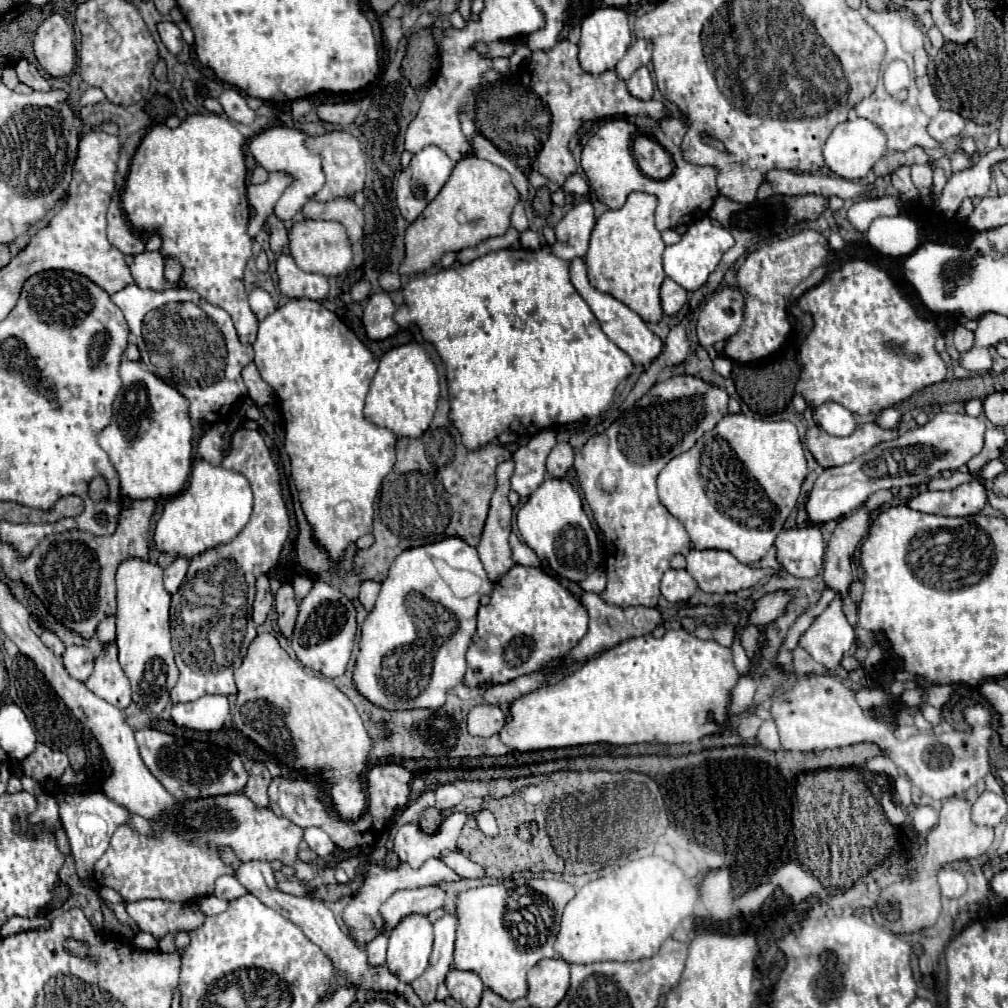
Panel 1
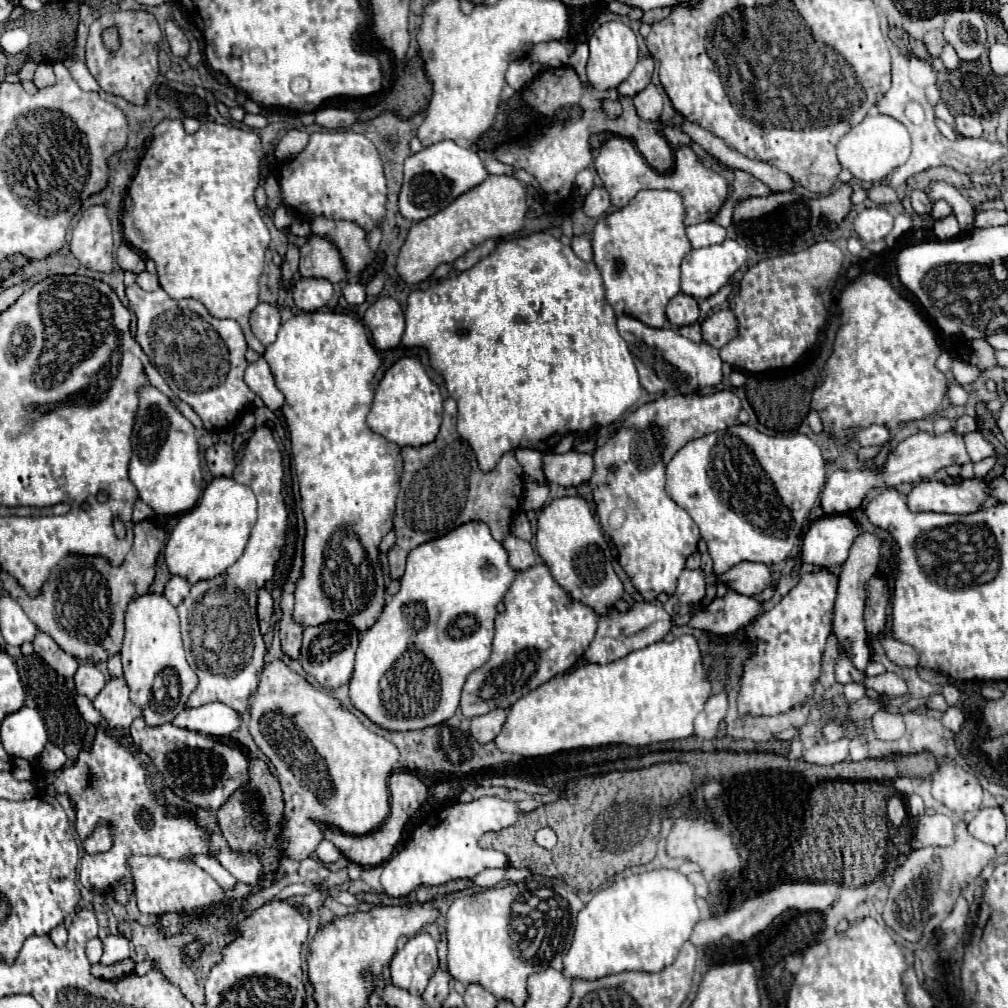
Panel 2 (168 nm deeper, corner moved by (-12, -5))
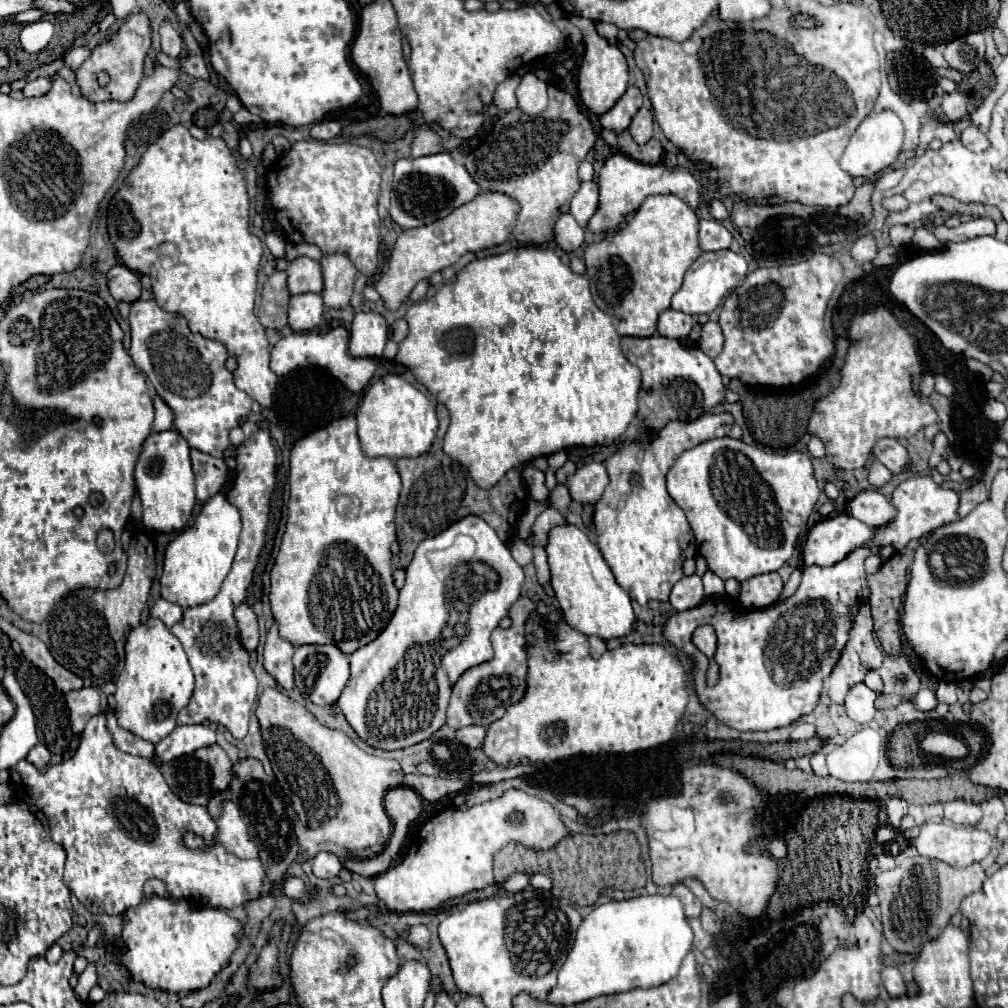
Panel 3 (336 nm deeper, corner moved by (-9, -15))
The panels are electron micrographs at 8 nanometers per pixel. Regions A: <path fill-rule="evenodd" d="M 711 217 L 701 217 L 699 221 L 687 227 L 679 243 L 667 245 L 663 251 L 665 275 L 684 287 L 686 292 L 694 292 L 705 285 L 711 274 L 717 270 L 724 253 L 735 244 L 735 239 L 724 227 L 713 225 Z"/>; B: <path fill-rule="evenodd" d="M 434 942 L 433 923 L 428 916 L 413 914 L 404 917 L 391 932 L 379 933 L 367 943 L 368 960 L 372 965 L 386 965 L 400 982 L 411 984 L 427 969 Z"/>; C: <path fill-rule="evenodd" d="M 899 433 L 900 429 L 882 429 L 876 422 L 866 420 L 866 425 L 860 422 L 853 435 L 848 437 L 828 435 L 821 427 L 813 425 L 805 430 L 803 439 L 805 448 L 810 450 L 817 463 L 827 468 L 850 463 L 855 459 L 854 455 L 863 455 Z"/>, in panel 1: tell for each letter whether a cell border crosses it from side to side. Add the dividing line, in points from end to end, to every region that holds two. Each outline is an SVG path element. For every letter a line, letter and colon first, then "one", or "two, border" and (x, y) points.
A: one
B: two, border (389, 932), (384, 957), (385, 963)
C: one

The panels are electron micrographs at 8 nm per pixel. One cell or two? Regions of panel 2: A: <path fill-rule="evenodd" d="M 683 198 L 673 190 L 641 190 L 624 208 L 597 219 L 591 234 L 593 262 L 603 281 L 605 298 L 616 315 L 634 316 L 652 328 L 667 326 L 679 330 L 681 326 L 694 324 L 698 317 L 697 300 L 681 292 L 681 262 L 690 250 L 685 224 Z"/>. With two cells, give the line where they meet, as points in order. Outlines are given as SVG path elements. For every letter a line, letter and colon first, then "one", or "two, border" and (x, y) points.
A: two, border (680, 290), (665, 305), (664, 310), (668, 325)

